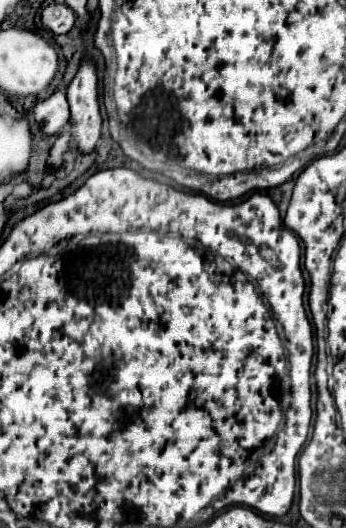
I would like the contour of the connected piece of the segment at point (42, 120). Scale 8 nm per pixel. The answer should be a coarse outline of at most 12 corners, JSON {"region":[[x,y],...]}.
{"region":[[62,85],[34,107],[42,137],[56,135],[70,111]]}

